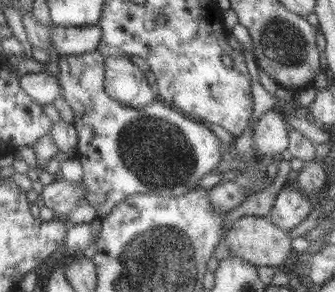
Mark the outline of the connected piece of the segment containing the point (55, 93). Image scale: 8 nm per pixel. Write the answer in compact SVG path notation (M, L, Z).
M49 72L29 73L21 79L23 89L33 96L35 101L43 105L55 103L65 99L65 87L61 83L61 77L55 77Z

